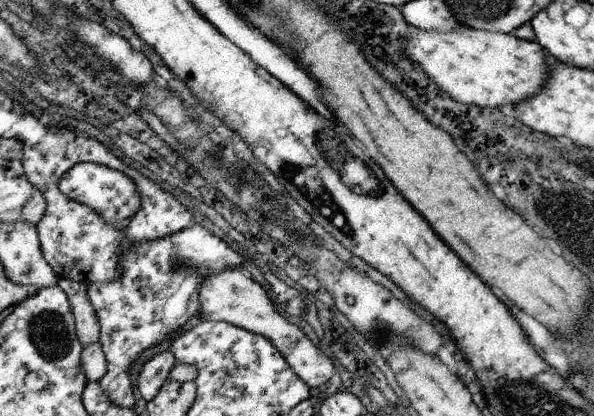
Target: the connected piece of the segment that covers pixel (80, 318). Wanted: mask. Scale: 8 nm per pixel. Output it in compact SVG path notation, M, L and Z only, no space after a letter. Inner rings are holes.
M68 277L59 279L57 285L62 288L62 291L67 292L71 302L71 308L75 314L75 330L78 332L80 343L84 348L92 347L96 341L99 341L101 327L96 311L88 299L88 285L84 282L70 280Z

